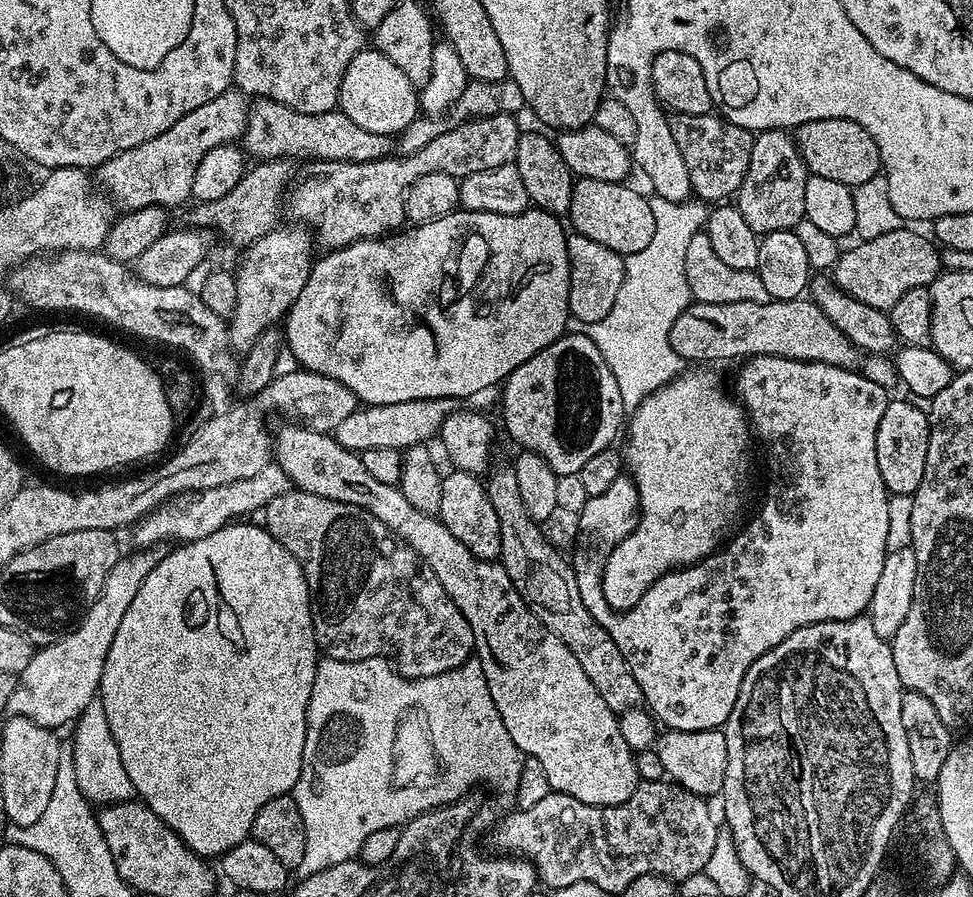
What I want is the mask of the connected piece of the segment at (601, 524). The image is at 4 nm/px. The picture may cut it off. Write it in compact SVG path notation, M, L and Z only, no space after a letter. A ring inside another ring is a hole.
M753 356L745 359L739 365L740 373L736 376L736 392L752 426L755 439L764 443L768 456L774 463L780 464L780 469L772 468L768 472L768 497L760 508L760 513L745 526L741 527L723 545L722 551L717 550L711 556L698 564L689 564L687 568L678 568L668 572L658 582L654 582L646 590L646 594L628 612L615 612L606 602L606 594L602 594L602 574L609 554L636 528L640 520L640 499L636 482L631 475L621 474L618 482L613 482L603 494L587 497L580 508L580 521L576 524L576 549L570 552L570 563L574 570L574 582L578 582L578 594L582 594L582 603L586 610L598 618L598 622L618 642L618 650L622 650L622 658L630 666L634 678L638 678L638 686L642 686L644 704L647 711L663 727L668 730L717 730L723 729L724 723L730 718L730 710L734 710L734 702L738 702L738 690L742 690L742 678L750 666L762 654L766 654L778 642L790 638L796 628L810 626L827 620L852 620L856 616L867 613L868 603L874 594L874 586L878 586L878 578L882 575L882 566L888 556L886 546L886 529L890 522L888 509L889 490L882 482L882 474L878 474L878 454L876 439L878 438L878 422L882 422L882 414L890 399L889 389L878 386L878 382L870 382L863 371L851 368L830 366L826 362L810 362L809 360L791 360L777 356Z

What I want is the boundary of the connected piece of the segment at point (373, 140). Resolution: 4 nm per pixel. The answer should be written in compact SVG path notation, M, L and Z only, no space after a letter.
M260 98L248 109L248 122L242 137L242 147L257 161L279 160L308 156L318 160L345 160L346 162L374 162L385 159L393 151L393 137L362 130L362 126L346 118L339 110L322 114L302 114L282 106L277 100Z

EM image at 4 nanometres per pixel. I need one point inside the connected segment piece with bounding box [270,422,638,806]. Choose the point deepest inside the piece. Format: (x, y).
(550, 709)

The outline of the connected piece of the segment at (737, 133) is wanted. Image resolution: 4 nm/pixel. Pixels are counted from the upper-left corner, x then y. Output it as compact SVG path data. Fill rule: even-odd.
M717 114L707 116L681 116L671 121L672 140L682 154L682 162L686 162L686 170L690 174L692 191L705 202L724 202L735 197L742 182L746 178L746 170L750 166L750 152L754 150L756 136L738 126L731 119L723 120Z

